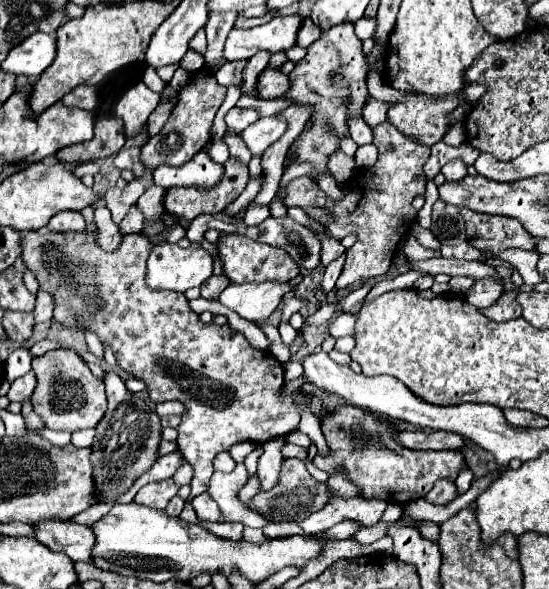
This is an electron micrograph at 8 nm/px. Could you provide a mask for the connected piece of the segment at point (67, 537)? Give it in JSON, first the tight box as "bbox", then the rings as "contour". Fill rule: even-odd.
{"bbox":[35,518,93,562],"contour":[[[63,518],[39,520],[35,524],[35,540],[53,552],[67,554],[73,562],[91,562],[89,554],[93,548],[93,532],[89,526]]]}

